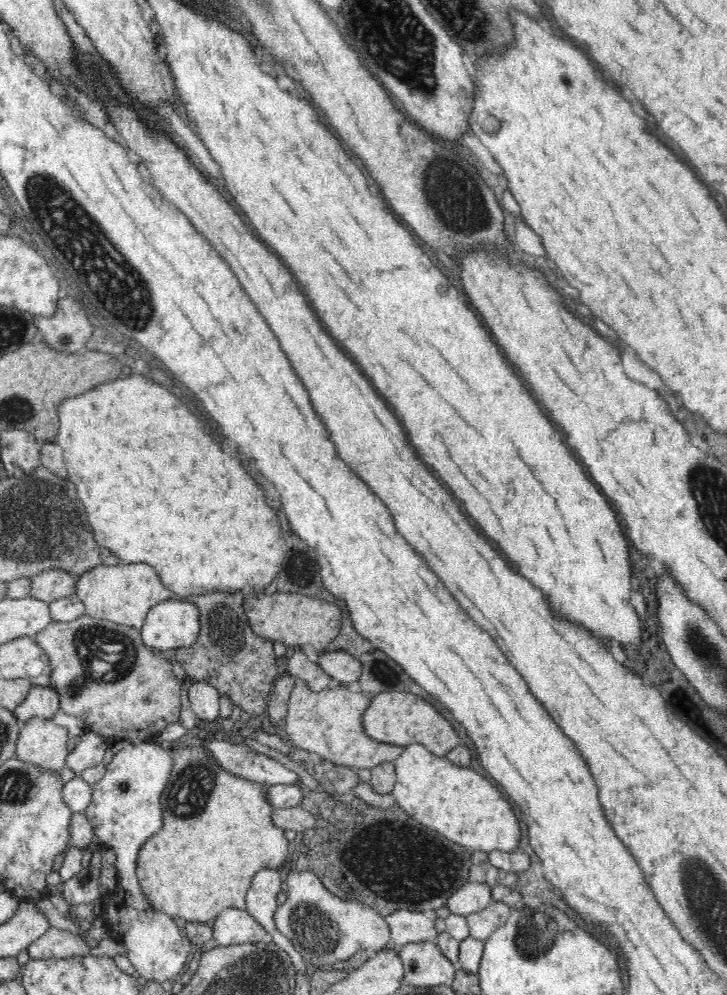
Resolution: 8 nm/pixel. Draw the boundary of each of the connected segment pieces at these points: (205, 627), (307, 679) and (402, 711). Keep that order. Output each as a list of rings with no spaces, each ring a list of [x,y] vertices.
[[[242,591],[214,592],[208,595],[182,597],[192,601],[200,611],[200,634],[190,645],[180,650],[178,663],[185,670],[187,678],[194,683],[202,681],[212,685],[218,693],[228,694],[234,704],[250,714],[252,720],[264,716],[266,703],[275,682],[277,656],[272,649],[273,642],[266,640],[252,630],[244,612]]]
[[[304,649],[295,650],[287,660],[287,672],[316,692],[326,689],[333,679],[316,664],[313,654]]]
[[[388,691],[371,696],[361,724],[365,734],[373,740],[397,747],[422,745],[438,757],[445,757],[460,745],[452,724],[436,708],[421,696],[406,691]]]

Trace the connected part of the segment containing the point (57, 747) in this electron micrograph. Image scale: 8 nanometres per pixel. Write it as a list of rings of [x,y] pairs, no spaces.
[[[40,717],[31,718],[30,721],[25,722],[20,728],[15,756],[18,760],[38,766],[45,772],[57,771],[67,766],[69,732],[66,728],[62,728],[62,726],[54,723],[52,719]]]

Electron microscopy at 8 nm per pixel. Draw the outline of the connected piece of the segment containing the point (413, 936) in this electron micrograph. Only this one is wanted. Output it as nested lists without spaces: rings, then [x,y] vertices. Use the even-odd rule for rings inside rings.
[[[383,912],[386,923],[390,925],[392,946],[404,946],[408,942],[437,942],[438,932],[430,913]]]

